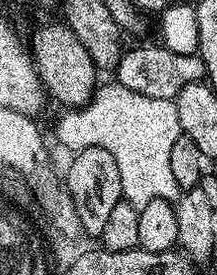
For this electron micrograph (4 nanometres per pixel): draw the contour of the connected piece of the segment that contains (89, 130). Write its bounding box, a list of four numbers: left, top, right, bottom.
[57,80,182,211]

